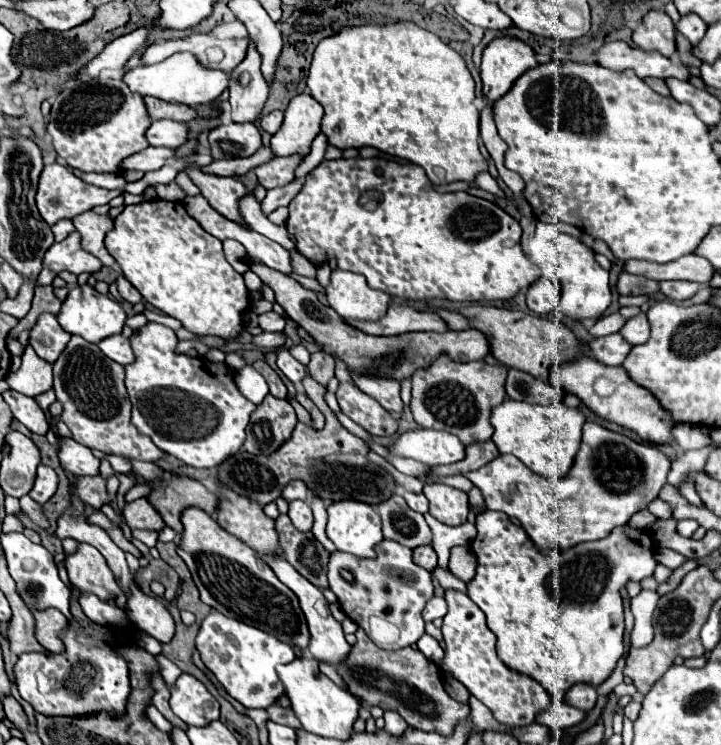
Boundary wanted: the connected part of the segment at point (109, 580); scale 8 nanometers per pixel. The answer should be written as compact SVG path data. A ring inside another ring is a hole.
M81 543L75 553L67 555L65 567L69 567L69 581L79 591L93 593L101 601L111 601L121 593L105 557L87 543Z

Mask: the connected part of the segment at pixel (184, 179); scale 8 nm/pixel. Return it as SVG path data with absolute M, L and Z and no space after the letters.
M179 173L175 181L177 181L177 185L179 185L187 195L199 195L199 193L201 193L199 187L195 187L195 183L187 177L187 173Z

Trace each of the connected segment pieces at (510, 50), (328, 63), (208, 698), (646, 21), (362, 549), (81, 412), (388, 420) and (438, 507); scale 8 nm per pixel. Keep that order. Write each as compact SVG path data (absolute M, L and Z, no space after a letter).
M501 37L489 43L489 47L483 51L481 81L483 95L487 97L491 111L495 109L495 101L499 101L499 97L511 89L515 79L519 79L535 65L535 53L523 41Z
M417 25L349 27L323 39L313 53L307 89L325 109L321 133L327 137L327 145L341 151L375 147L381 153L423 167L433 185L475 181L479 173L487 171L487 159L479 151L479 111L473 103L475 81L457 51Z
M183 673L171 687L171 709L187 725L205 727L219 719L219 703L193 675Z
M651 9L633 31L633 43L645 51L659 51L665 57L675 53L675 25L665 11Z
M339 501L327 507L327 537L339 551L359 559L375 559L375 545L383 541L381 517L371 505Z
M73 335L59 359L53 363L53 391L63 403L61 421L69 427L71 437L99 455L119 455L125 459L157 461L165 453L143 437L131 423L131 403L125 391L125 369L105 357L101 349Z
M351 381L339 383L337 401L341 411L375 437L391 437L397 433L397 419L385 411L373 397L365 395Z
M431 483L423 487L423 495L429 499L429 513L451 527L457 527L467 521L469 499L467 493L453 489L449 485Z

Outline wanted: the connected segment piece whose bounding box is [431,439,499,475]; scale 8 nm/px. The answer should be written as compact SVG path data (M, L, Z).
M483 441L483 443L475 443L471 447L467 447L467 455L465 461L459 461L455 465L443 465L443 467L435 467L431 471L431 475L455 475L455 473L467 473L473 471L477 467L483 467L485 463L491 463L495 457L499 455L499 449L495 449L493 441Z

